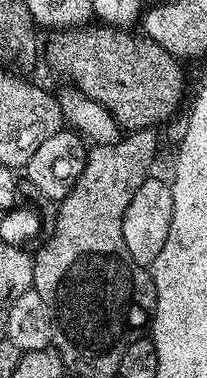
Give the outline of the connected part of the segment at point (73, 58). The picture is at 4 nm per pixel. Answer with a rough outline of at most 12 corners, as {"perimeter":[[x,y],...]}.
{"perimeter":[[57,30],[47,62],[124,131],[180,113],[184,63],[142,33]]}

